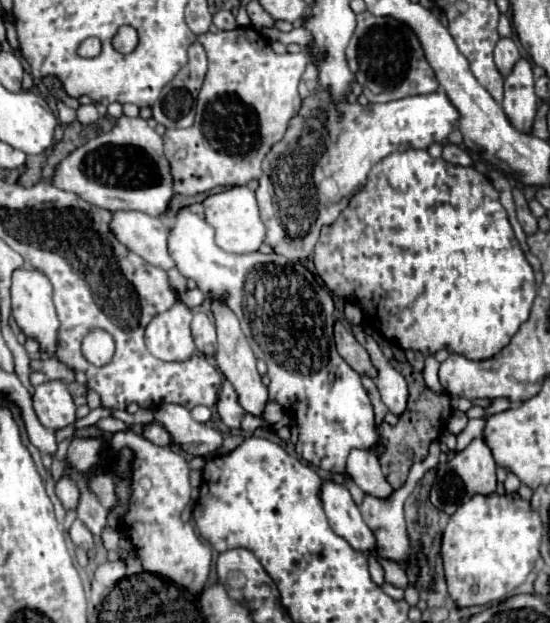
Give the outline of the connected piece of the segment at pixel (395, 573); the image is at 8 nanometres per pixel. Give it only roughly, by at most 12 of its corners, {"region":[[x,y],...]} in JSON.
{"region":[[381,559],[385,581],[407,589],[409,579],[397,563]]}

